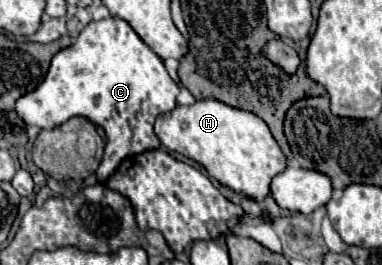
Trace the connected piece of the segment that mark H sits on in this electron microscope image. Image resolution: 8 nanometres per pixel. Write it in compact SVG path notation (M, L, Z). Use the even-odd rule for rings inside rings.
M203 99L189 107L175 107L159 115L155 121L155 135L169 151L197 161L221 185L255 201L263 201L269 195L271 179L287 167L287 159L265 121L249 111L213 99Z

